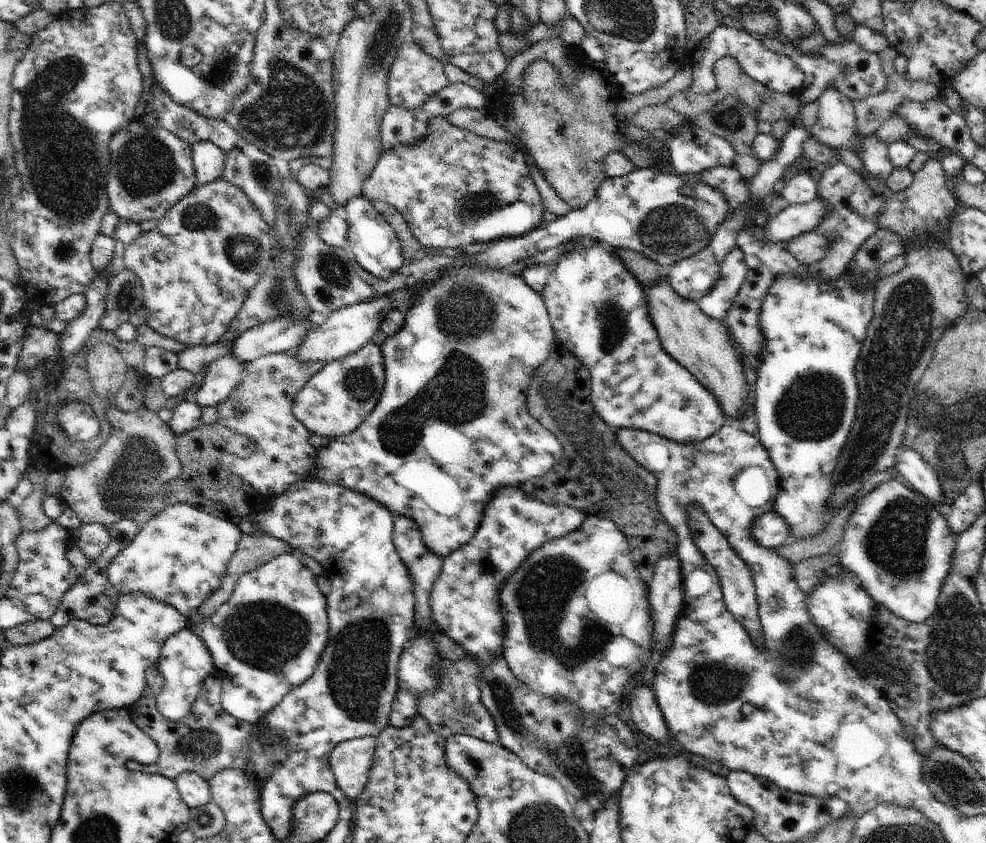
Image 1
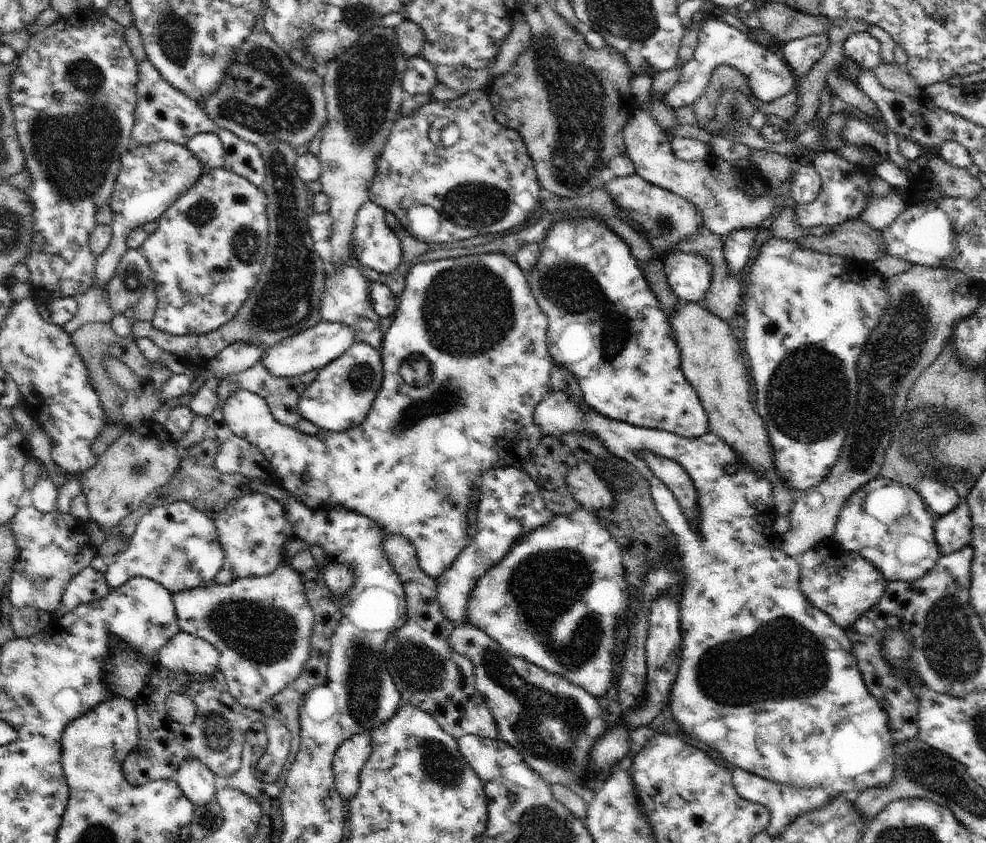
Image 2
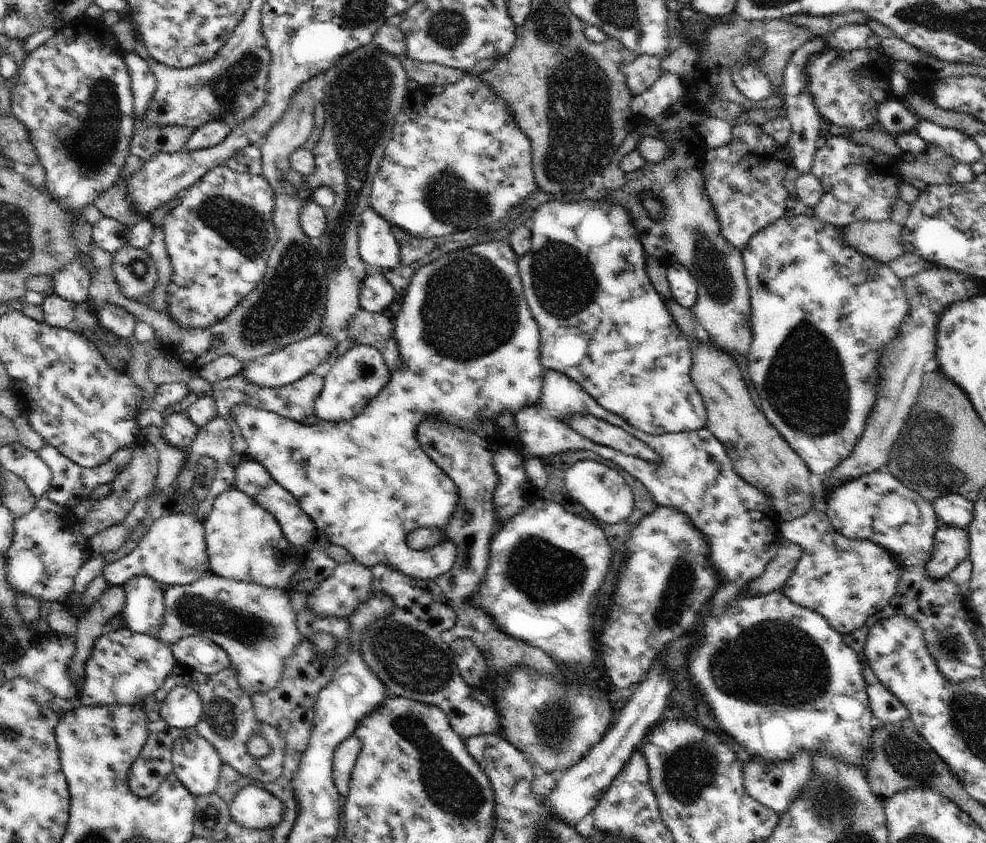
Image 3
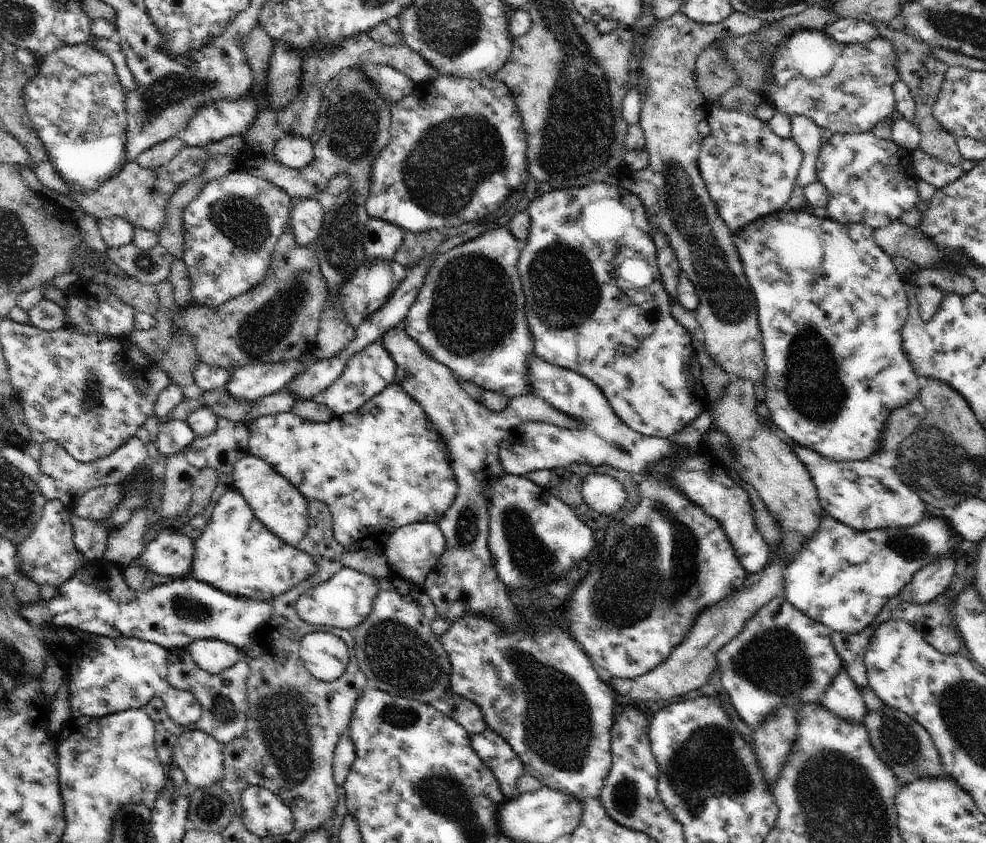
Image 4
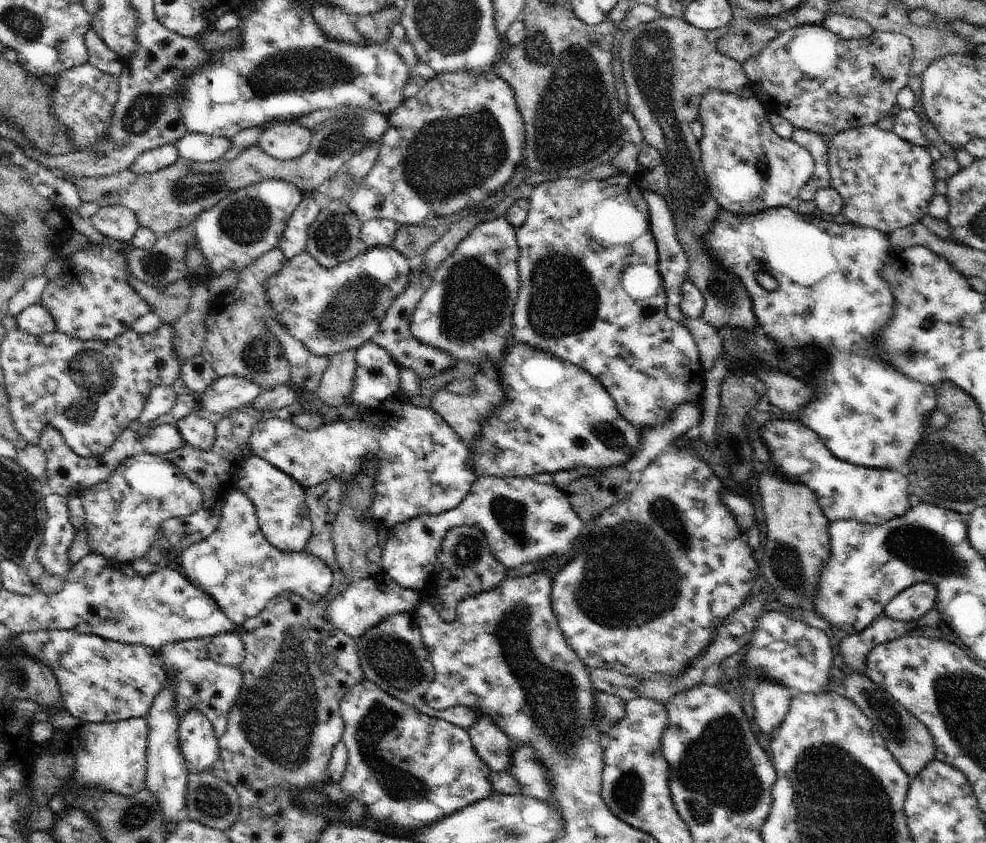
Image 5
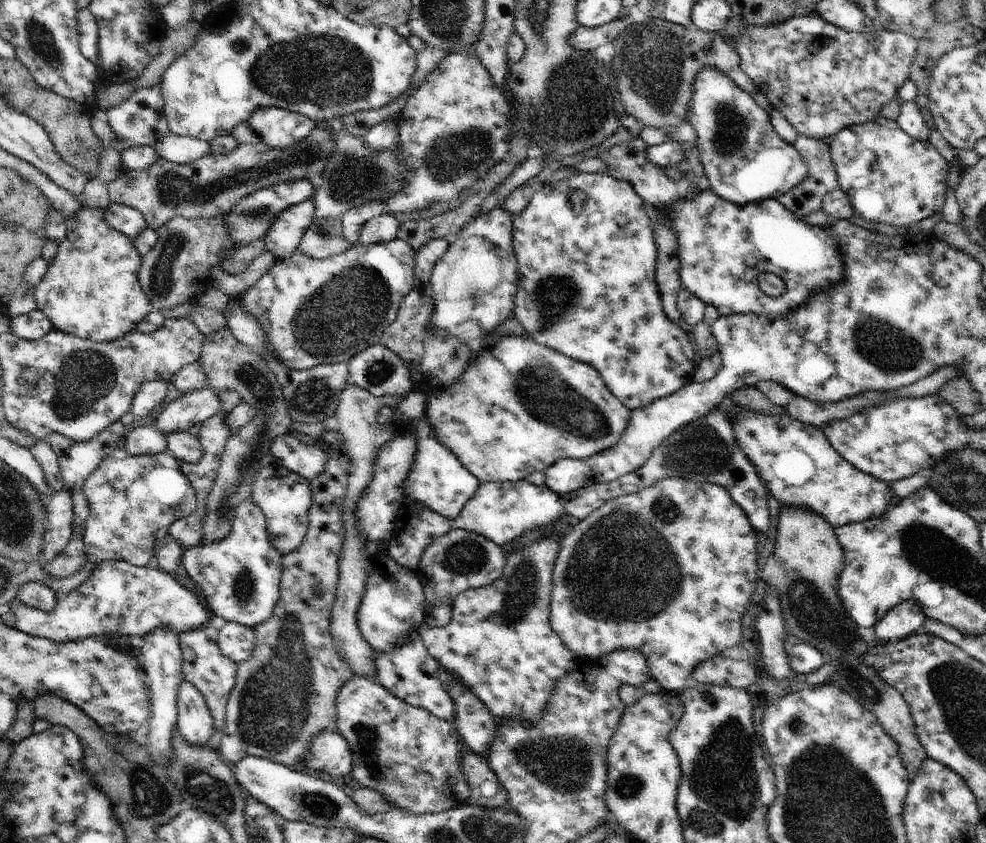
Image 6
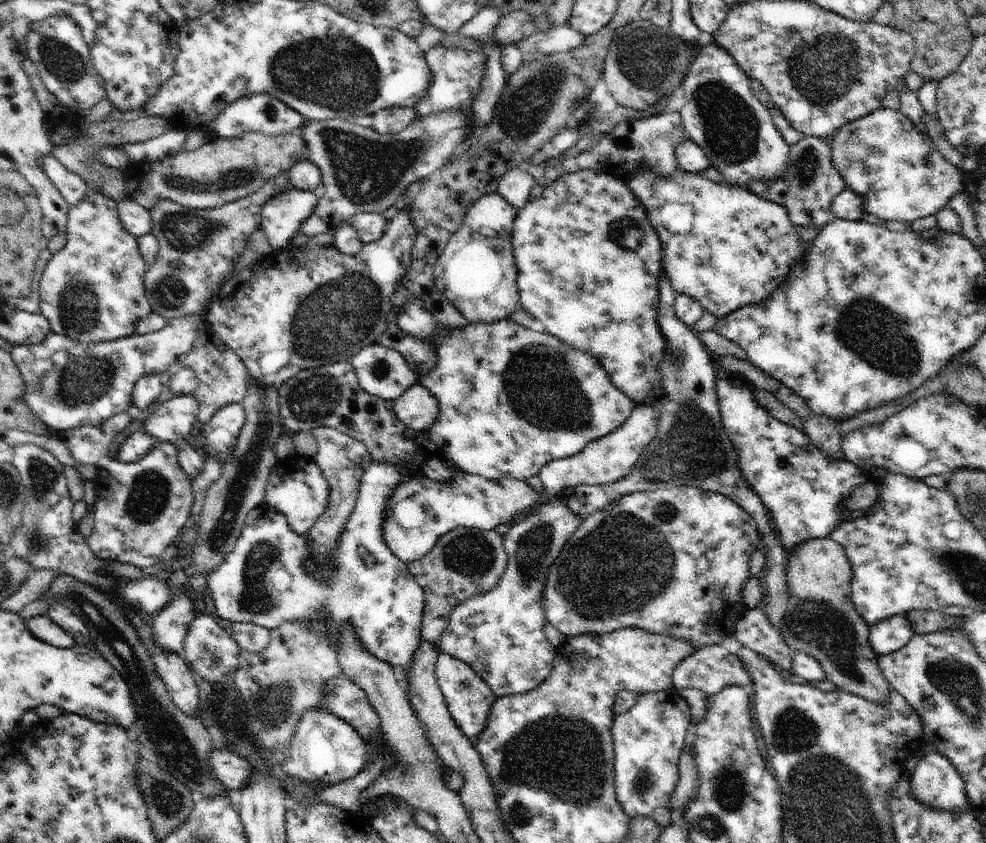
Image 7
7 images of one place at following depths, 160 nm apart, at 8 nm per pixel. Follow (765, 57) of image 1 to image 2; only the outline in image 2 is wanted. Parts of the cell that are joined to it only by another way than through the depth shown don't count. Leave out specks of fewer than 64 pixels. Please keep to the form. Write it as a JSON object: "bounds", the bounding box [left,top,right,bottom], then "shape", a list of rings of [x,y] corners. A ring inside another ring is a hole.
{"bounds":[660,16,797,109],"shape":[[[714,16],[702,22],[697,36],[698,42],[693,57],[679,71],[679,81],[669,86],[668,92],[660,98],[665,108],[679,109],[692,105],[705,91],[709,83],[712,70],[718,64],[730,64],[737,68],[747,80],[753,96],[763,103],[780,100],[792,89],[796,88],[797,81],[786,60],[780,60],[770,48],[752,42],[741,31],[741,26],[723,16]]]}

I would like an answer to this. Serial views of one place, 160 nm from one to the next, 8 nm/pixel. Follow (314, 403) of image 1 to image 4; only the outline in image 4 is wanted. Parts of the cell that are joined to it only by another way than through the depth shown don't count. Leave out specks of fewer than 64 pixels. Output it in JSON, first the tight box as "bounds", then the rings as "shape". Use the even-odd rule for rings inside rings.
{"bounds":[320,341,396,416],"shape":[[[377,341],[348,360],[345,370],[324,390],[320,400],[334,412],[334,416],[342,416],[360,410],[366,402],[380,395],[386,386],[390,386],[395,381],[396,364],[380,341]]]}

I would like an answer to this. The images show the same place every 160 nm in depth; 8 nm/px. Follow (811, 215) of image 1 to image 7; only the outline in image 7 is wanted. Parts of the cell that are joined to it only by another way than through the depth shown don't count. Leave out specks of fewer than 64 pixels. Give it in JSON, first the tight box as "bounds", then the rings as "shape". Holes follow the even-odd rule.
{"bounds":[831,107,965,222],"shape":[[[880,107],[864,118],[841,126],[834,134],[831,144],[833,163],[848,189],[853,190],[864,201],[865,212],[884,220],[914,222],[935,215],[950,202],[953,196],[964,190],[965,173],[959,164],[951,163],[932,142],[932,139],[915,127],[901,109]]]}

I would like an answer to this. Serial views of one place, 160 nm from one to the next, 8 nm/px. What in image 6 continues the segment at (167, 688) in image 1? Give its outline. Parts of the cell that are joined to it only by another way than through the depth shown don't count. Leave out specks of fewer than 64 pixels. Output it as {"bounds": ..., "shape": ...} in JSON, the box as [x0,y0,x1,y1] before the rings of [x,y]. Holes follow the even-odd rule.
{"bounds":[217,622,256,664],"shape":[[[227,622],[220,629],[217,643],[223,655],[239,664],[252,656],[256,646],[254,629],[237,622]]]}

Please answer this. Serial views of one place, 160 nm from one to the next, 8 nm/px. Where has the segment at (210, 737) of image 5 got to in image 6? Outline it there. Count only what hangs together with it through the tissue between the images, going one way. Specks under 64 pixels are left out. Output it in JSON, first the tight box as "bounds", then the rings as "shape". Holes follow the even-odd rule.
{"bounds":[177,681,215,745],"shape":[[[180,681],[177,695],[177,729],[193,745],[206,745],[215,731],[215,720],[202,693],[189,681]]]}

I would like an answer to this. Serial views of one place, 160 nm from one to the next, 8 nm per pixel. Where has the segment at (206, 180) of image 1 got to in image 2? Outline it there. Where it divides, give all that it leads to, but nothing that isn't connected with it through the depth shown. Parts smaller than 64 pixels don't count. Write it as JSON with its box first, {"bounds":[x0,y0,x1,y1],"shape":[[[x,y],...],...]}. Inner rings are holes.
{"bounds":[187,132,225,171],"shape":[[[196,132],[188,141],[187,147],[201,160],[206,171],[222,167],[225,164],[223,159],[225,148],[217,132]]]}

